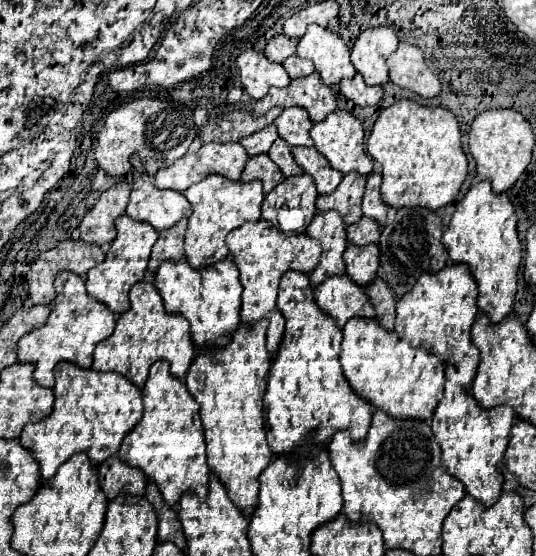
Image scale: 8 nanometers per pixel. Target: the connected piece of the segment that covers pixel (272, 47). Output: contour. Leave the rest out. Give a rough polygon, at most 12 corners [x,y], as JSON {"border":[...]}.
{"border":[[278,34],[264,48],[270,62],[296,54],[298,38]]}

